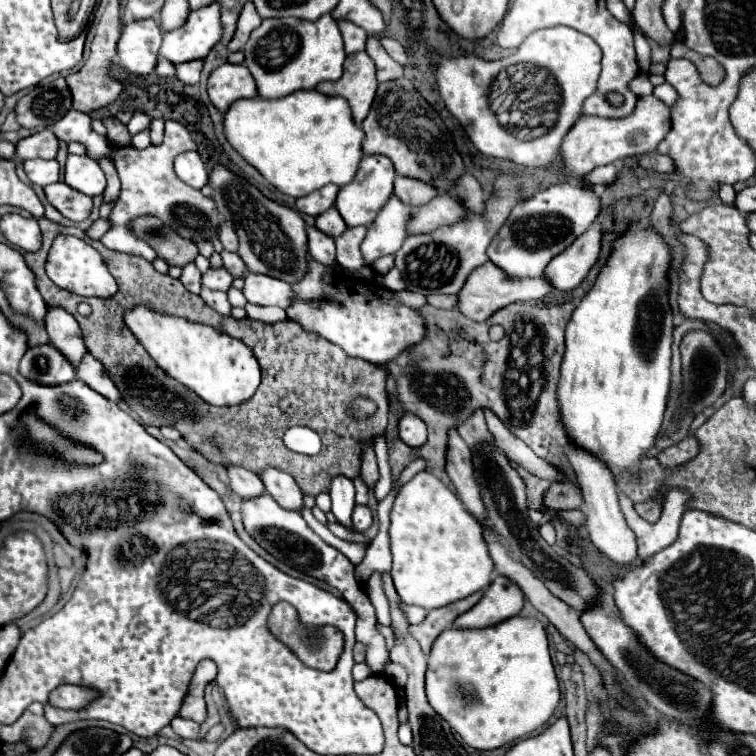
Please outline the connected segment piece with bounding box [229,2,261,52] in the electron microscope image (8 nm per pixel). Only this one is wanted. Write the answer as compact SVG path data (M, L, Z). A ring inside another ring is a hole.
M247 2L243 6L243 12L239 16L239 22L237 22L237 32L233 36L233 40L229 42L229 52L237 52L245 46L245 42L249 40L249 34L261 24L261 16L257 14L253 2Z

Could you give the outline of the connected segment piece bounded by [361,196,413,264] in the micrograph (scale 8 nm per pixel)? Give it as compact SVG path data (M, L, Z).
M391 196L385 202L375 222L367 228L367 236L361 244L361 252L367 264L385 254L395 254L401 248L403 240L407 238L407 222L411 214L413 208L397 200L397 196Z

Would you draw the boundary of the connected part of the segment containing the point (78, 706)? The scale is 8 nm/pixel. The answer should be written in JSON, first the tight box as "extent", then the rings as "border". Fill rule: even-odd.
{"extent":[49,684,99,710],"border":[[[69,684],[60,685],[49,696],[51,705],[66,710],[83,710],[91,700],[99,698],[99,692]]]}

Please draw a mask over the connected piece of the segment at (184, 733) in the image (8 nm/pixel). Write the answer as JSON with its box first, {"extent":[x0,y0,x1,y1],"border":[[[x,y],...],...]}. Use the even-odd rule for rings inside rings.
{"extent":[171,716,199,740],"border":[[[177,716],[177,718],[171,720],[171,728],[183,740],[187,740],[187,738],[193,740],[193,738],[197,738],[197,732],[199,732],[199,724],[197,722],[187,720],[187,718],[181,718],[181,716]]]}

